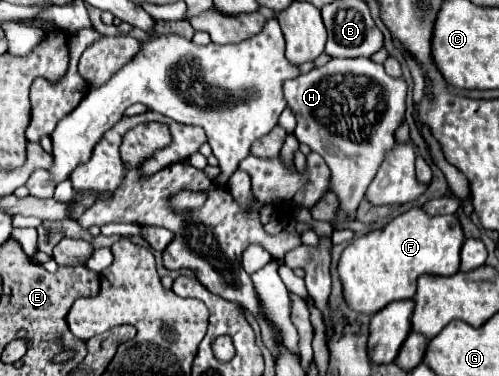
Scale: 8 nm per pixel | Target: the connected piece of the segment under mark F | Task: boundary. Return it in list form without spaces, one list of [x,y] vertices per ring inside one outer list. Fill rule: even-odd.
[[[414,206],[408,212],[392,218],[384,228],[374,230],[342,252],[338,274],[344,286],[344,298],[356,312],[376,314],[396,300],[406,300],[416,294],[416,280],[422,274],[456,274],[460,268],[460,248],[464,232],[456,216],[428,216]]]

